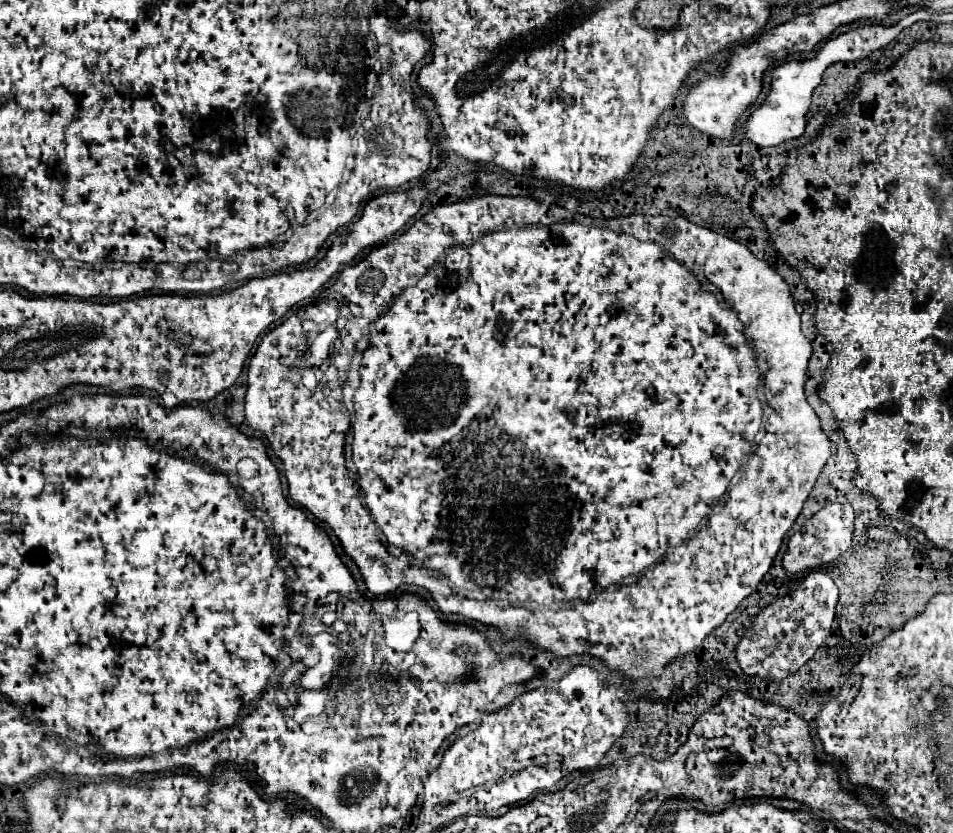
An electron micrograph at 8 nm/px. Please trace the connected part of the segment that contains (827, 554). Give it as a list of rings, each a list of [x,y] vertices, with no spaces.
[[[827,504],[823,510],[813,514],[805,526],[791,536],[787,554],[783,558],[783,566],[789,572],[803,572],[807,568],[823,566],[835,562],[843,552],[849,550],[853,538],[853,508],[849,504]]]

